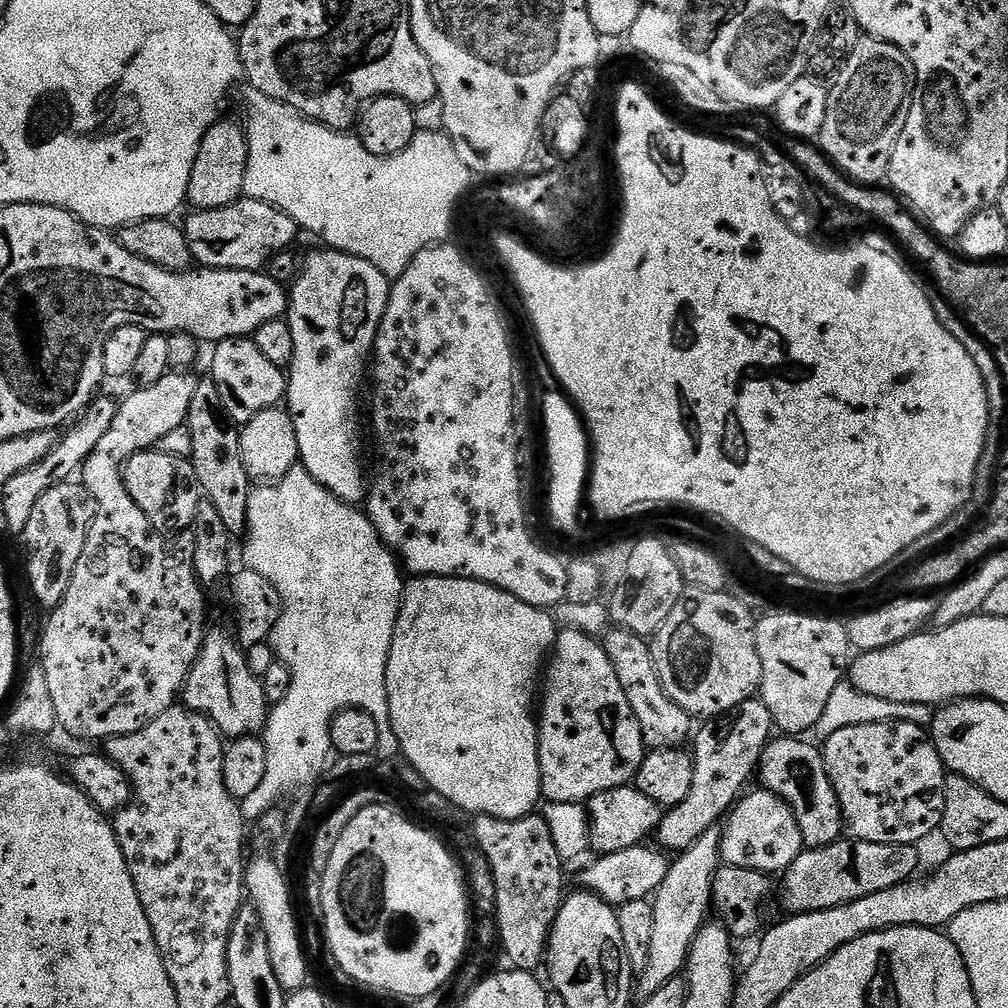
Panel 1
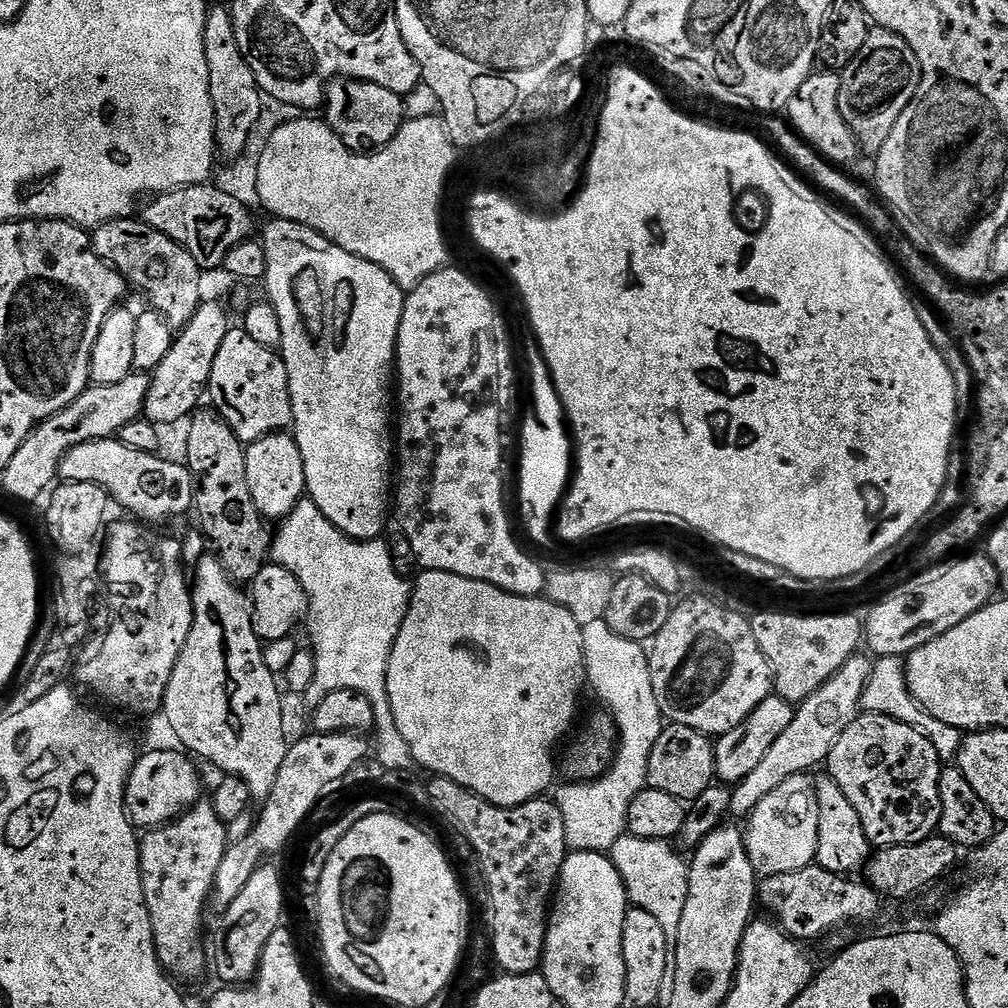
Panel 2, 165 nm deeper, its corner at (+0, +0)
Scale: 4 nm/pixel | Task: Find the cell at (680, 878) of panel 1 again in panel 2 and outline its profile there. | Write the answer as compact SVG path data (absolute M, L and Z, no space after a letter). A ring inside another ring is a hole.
M863 655L850 657L822 687L810 694L810 698L800 701L794 714L794 722L790 722L786 731L774 741L774 746L770 746L762 763L732 788L730 813L733 817L751 816L758 802L762 802L766 794L778 790L778 786L782 786L786 778L811 773L811 768L816 768L819 764L821 767L827 761L830 750L834 750L834 742L842 738L842 730L846 730L846 726L850 726L850 722L854 722L861 715L860 699L873 666L873 661Z

